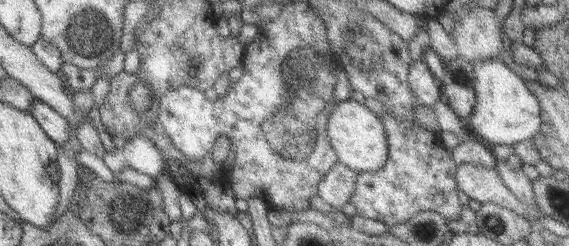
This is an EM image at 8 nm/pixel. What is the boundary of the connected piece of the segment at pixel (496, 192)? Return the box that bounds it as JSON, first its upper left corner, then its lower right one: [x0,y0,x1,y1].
[454,164,538,223]

